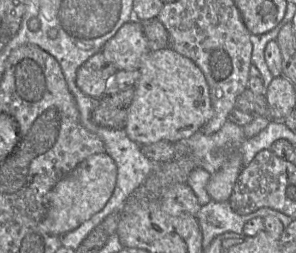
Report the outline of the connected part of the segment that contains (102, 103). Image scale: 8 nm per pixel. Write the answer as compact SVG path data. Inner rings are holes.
M134 87L115 94L104 95L97 100L97 105L92 112L93 121L105 128L124 129L133 97Z

